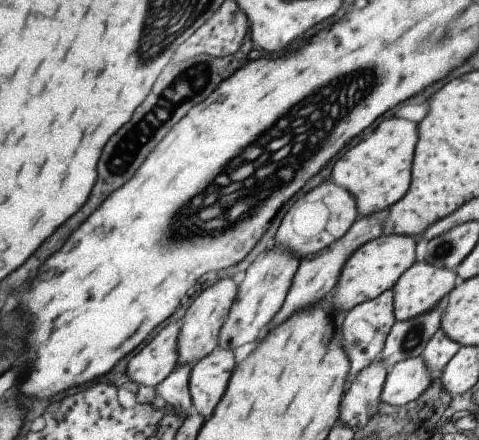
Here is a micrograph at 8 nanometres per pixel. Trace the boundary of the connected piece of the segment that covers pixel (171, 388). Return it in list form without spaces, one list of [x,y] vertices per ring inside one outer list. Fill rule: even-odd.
[[[193,364],[176,365],[175,368],[156,385],[156,401],[160,406],[167,405],[176,415],[185,418],[193,411],[190,394],[188,393],[188,378]]]

